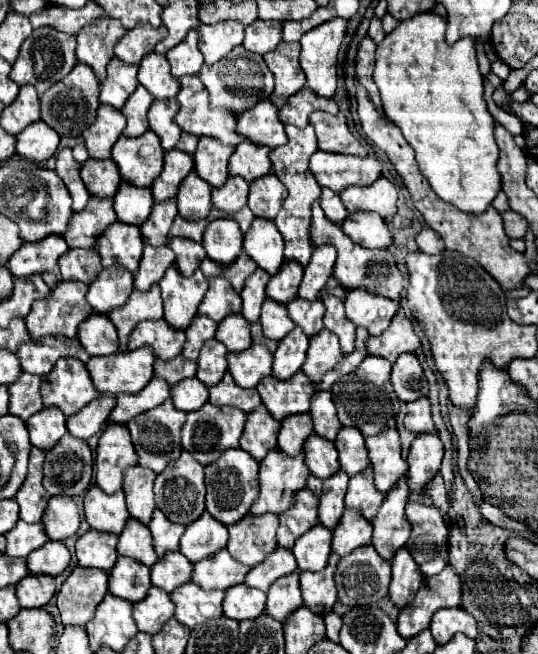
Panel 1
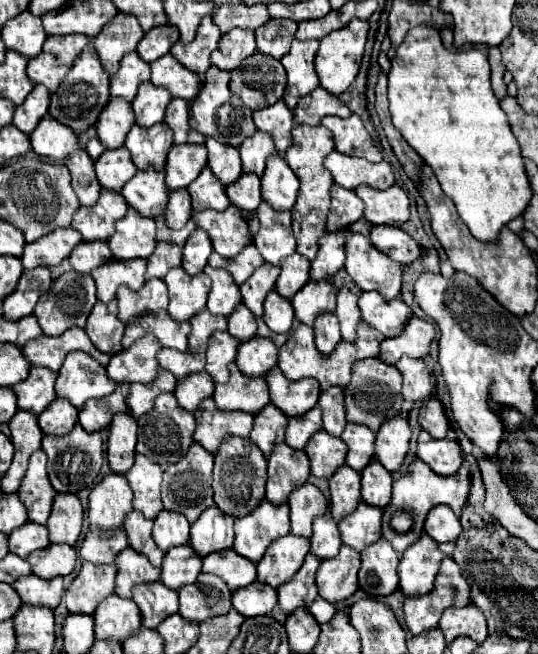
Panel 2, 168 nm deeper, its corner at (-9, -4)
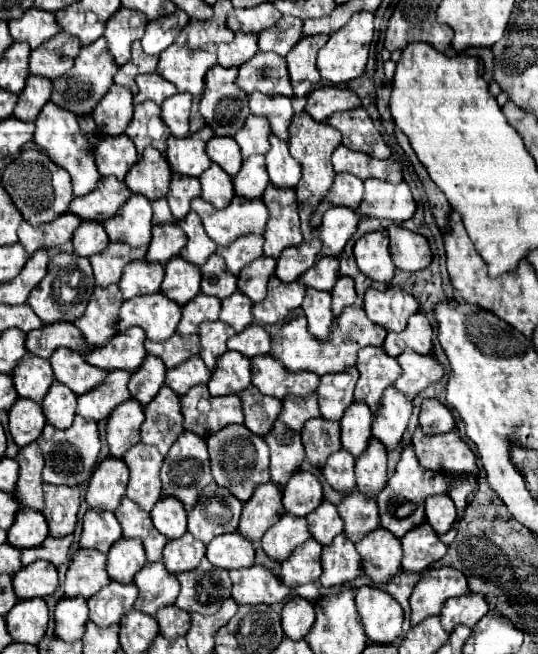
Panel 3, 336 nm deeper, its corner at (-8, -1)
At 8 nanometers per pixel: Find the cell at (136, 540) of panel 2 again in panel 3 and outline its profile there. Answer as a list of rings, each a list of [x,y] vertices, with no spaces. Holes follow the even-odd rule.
[[[124,498],[114,514],[122,526],[124,538],[140,538],[144,542],[148,562],[162,560],[162,548],[166,544],[166,538],[154,528],[148,512],[140,510],[130,498]]]

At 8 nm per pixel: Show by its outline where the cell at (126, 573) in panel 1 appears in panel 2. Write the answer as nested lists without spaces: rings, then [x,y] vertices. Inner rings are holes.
[[[127,547],[115,559],[117,577],[115,577],[115,593],[121,597],[131,597],[131,589],[141,583],[151,583],[159,579],[159,569],[153,567],[147,557]]]

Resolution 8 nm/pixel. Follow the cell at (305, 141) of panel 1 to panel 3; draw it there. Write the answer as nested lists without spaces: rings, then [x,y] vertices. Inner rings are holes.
[[[306,112],[296,114],[292,118],[288,148],[290,148],[292,158],[298,160],[300,166],[302,166],[302,180],[296,186],[296,196],[300,216],[300,230],[302,230],[304,242],[310,242],[310,234],[312,234],[312,228],[308,224],[308,219],[315,212],[318,204],[324,200],[324,196],[328,194],[328,190],[330,190],[330,186],[334,182],[336,174],[332,170],[330,156],[332,156],[332,152],[334,152],[334,148],[338,144],[340,144],[340,134],[330,124],[326,124],[326,122],[314,122]]]

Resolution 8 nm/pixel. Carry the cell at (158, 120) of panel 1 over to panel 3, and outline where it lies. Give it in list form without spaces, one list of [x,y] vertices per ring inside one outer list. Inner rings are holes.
[[[174,94],[162,104],[162,118],[170,128],[172,136],[182,138],[188,136],[188,116],[190,116],[192,96],[190,94]]]

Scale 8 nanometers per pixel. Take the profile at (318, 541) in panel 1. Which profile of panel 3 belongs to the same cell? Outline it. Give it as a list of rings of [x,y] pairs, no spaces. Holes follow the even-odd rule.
[[[326,500],[310,516],[306,516],[306,520],[308,520],[308,528],[310,528],[312,538],[316,542],[320,542],[322,546],[330,546],[334,536],[338,536],[344,530],[342,518],[338,516],[336,506]]]

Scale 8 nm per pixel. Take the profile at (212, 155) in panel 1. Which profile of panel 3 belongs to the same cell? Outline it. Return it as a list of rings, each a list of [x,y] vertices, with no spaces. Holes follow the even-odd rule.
[[[210,138],[206,144],[206,152],[214,164],[218,164],[228,176],[234,178],[242,168],[242,156],[234,138]]]

